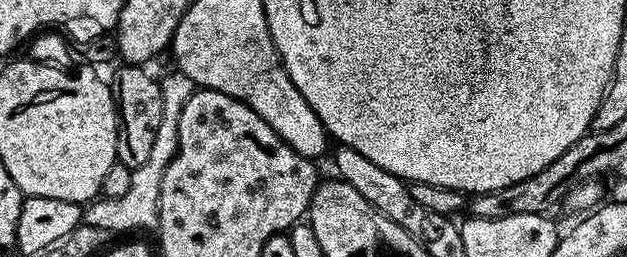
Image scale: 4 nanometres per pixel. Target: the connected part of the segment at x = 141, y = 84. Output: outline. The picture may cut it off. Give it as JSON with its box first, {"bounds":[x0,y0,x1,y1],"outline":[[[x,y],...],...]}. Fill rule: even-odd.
{"bounds":[111,64,163,170],"outline":[[[125,64],[120,68],[117,83],[114,81],[111,86],[117,104],[117,161],[134,170],[151,157],[151,148],[163,120],[163,96],[160,81],[145,71],[148,69],[137,64]]]}

